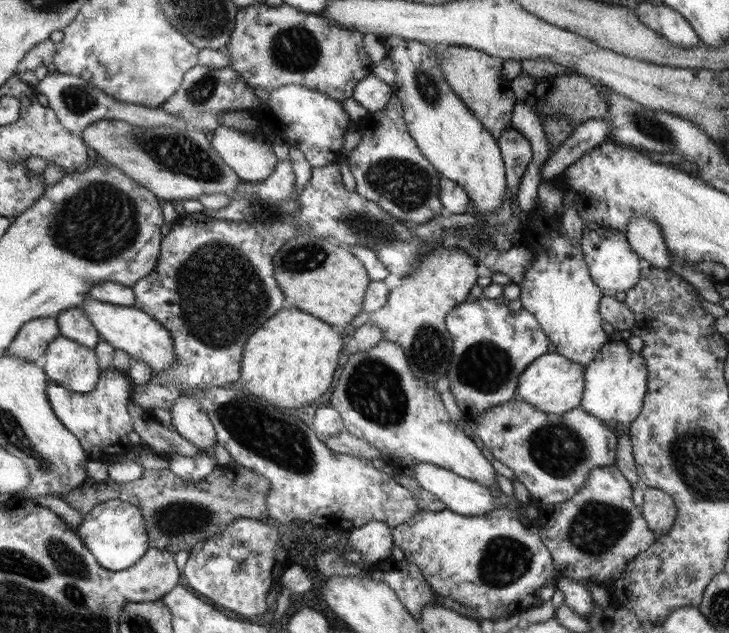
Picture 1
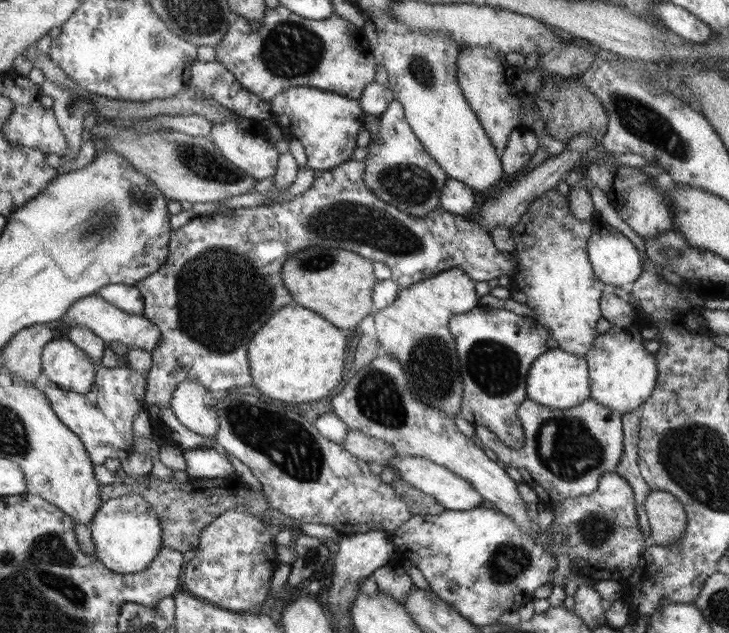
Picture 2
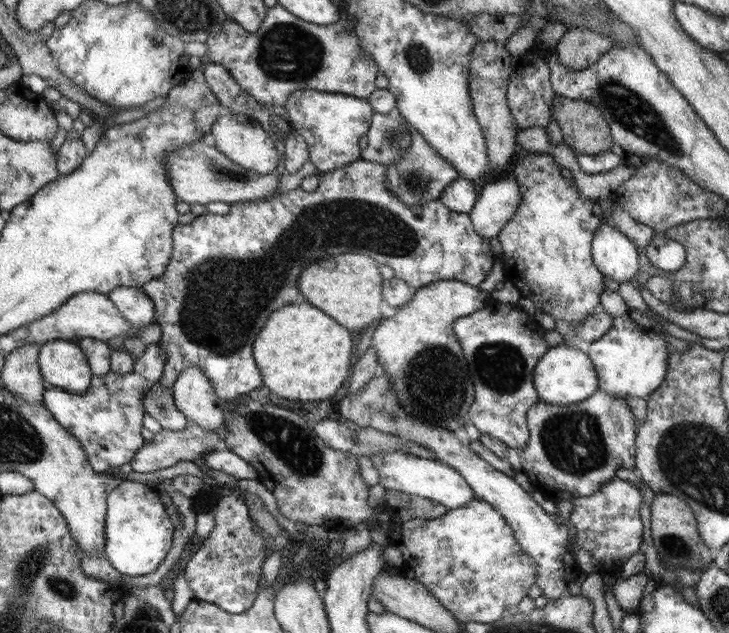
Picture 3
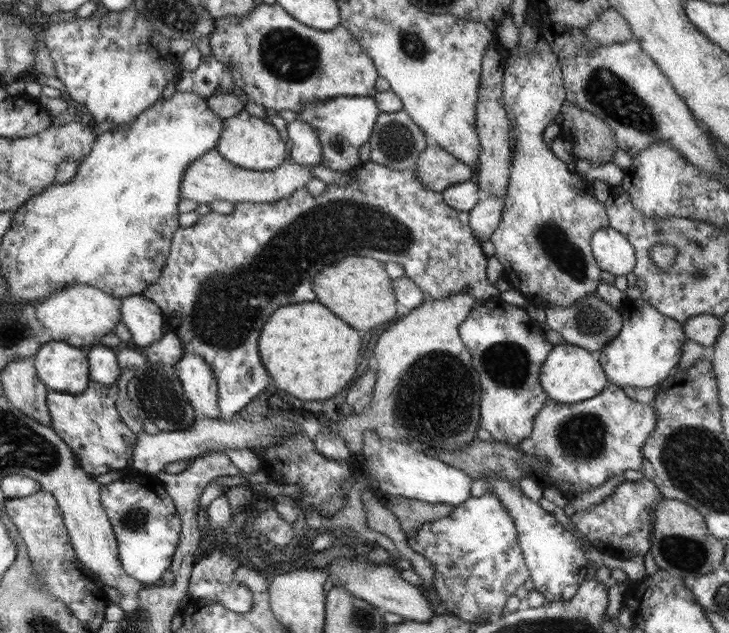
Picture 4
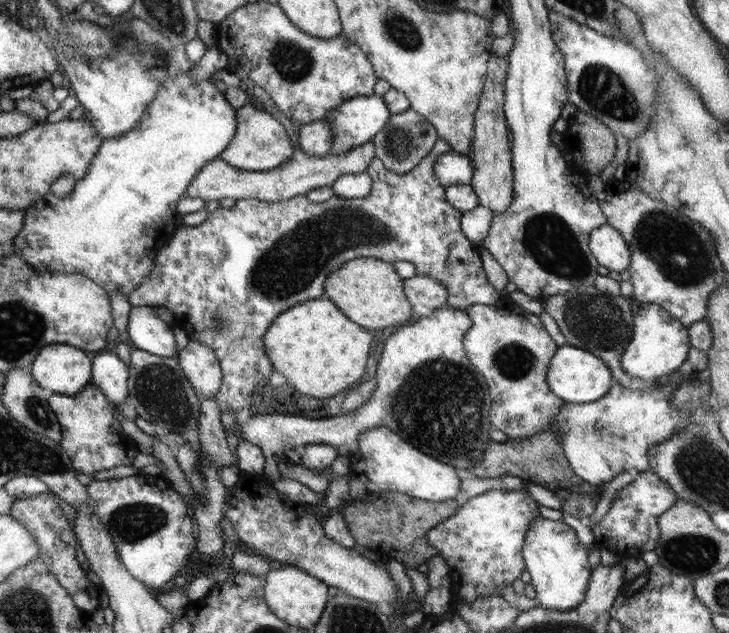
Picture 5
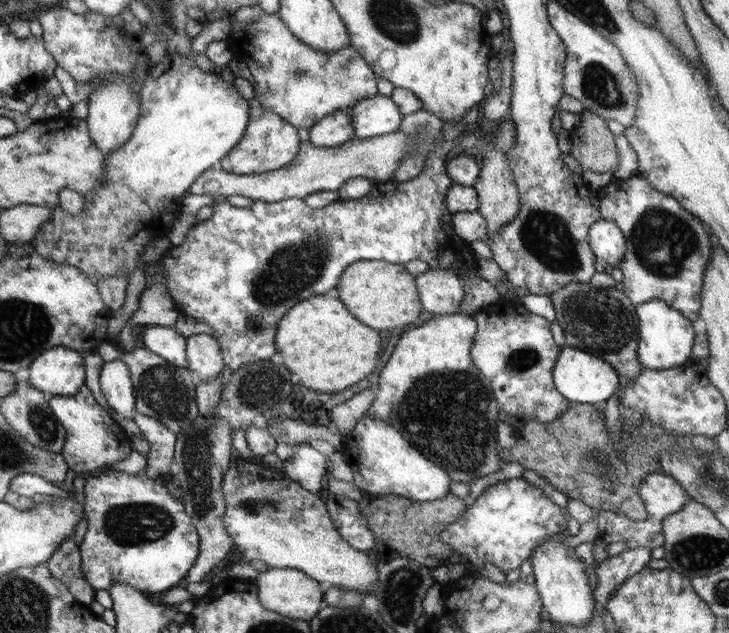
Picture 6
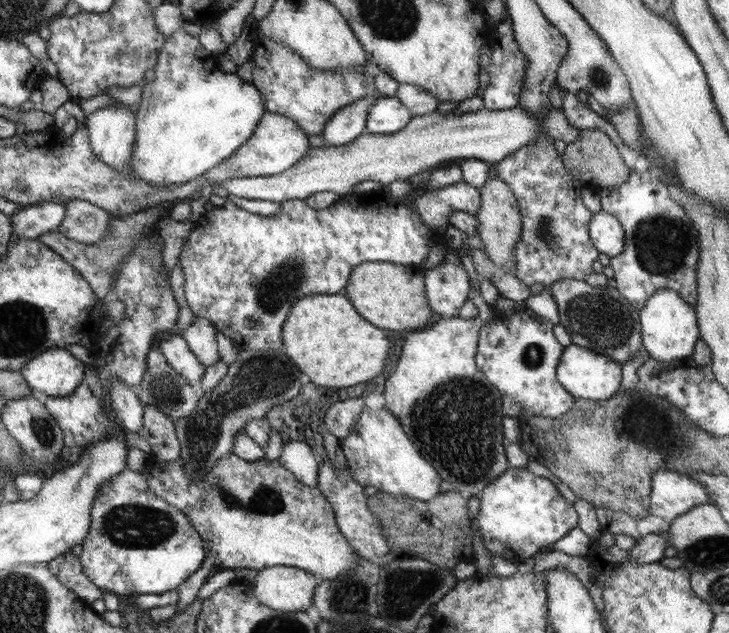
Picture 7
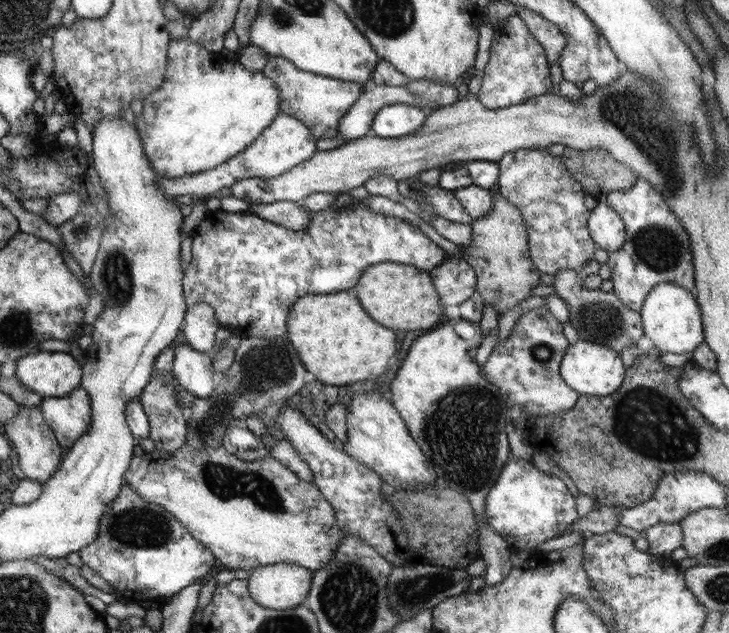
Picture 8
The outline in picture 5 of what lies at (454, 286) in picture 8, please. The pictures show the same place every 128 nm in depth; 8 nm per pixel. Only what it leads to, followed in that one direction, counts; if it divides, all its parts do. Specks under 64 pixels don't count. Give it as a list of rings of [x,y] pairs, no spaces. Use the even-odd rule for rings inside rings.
[[[431,276],[405,279],[405,293],[418,317],[430,316],[438,308],[449,306],[449,288]]]

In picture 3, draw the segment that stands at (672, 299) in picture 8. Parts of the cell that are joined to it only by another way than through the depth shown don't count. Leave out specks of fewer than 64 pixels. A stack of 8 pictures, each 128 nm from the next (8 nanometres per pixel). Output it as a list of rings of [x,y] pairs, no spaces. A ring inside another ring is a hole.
[[[631,309],[622,316],[613,318],[612,328],[589,350],[590,360],[596,365],[597,376],[600,378],[600,390],[614,397],[630,398],[636,396],[646,398],[653,394],[665,382],[669,372],[669,355],[675,347],[664,337],[666,330],[648,314]]]

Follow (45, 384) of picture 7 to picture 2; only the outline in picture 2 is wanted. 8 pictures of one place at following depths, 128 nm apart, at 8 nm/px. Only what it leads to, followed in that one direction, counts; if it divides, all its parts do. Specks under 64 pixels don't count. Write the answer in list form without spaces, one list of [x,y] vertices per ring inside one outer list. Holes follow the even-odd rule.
[[[64,335],[52,339],[45,347],[42,364],[52,383],[84,395],[90,392],[97,374],[89,353]]]

